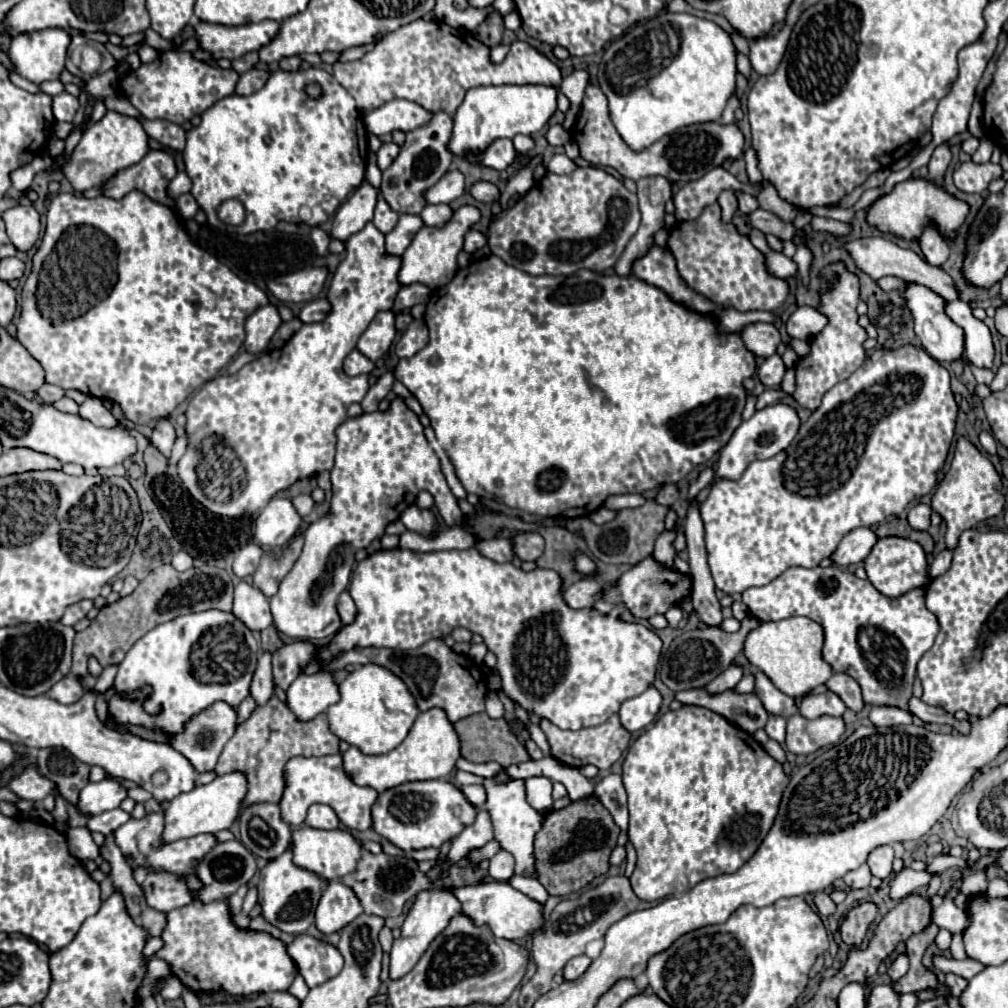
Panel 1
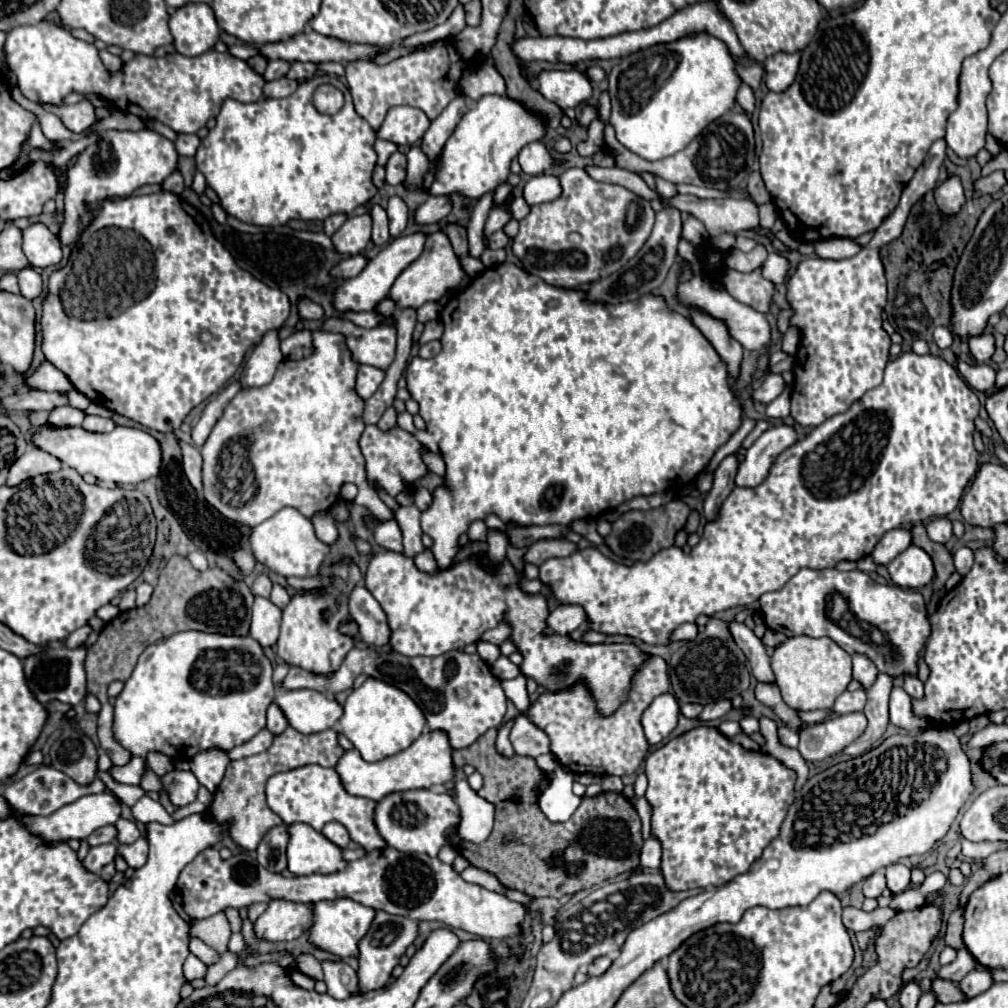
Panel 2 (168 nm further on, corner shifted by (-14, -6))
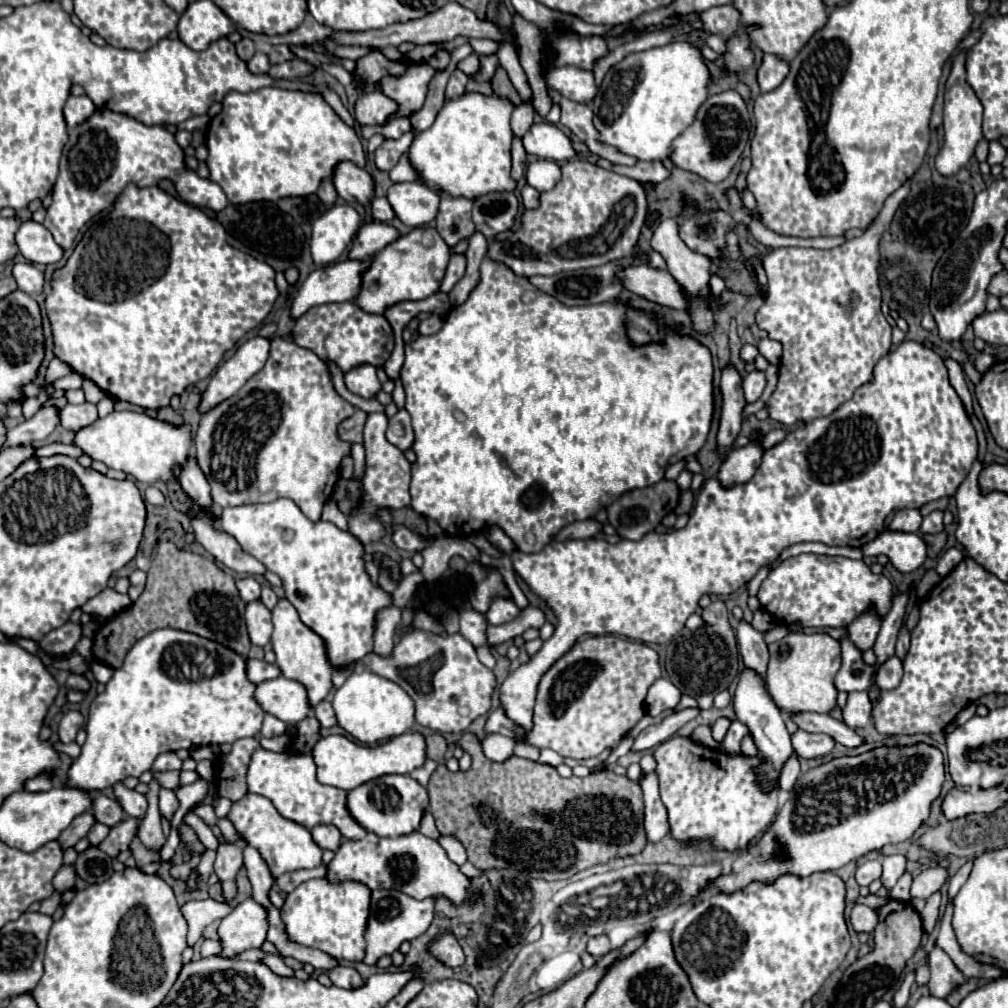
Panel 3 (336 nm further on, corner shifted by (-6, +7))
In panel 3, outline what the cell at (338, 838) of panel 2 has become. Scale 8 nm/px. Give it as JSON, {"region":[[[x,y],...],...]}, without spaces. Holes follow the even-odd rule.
{"region":[[[319,824],[311,830],[311,834],[323,850],[337,850],[341,846],[341,834],[339,834],[339,830],[335,830],[335,826]]]}

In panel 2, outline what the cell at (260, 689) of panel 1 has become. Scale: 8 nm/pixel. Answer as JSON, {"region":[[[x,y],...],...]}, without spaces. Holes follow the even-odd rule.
{"region":[[[273,703],[267,711],[267,729],[273,735],[281,735],[287,729],[287,719],[285,719],[283,711],[277,707],[277,703]]]}

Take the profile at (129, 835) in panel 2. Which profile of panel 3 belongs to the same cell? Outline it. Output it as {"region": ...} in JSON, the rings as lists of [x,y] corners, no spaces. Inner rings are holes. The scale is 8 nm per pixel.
{"region":[[[95,796],[93,798],[93,816],[97,822],[111,828],[123,820],[123,808],[119,806],[119,802],[115,802],[107,796]]]}

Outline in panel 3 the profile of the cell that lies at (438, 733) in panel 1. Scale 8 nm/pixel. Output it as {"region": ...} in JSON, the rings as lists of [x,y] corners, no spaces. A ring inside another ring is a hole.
{"region":[[[405,732],[395,736],[383,744],[363,746],[347,736],[325,736],[313,748],[313,758],[317,764],[317,778],[321,784],[337,786],[343,790],[353,790],[369,780],[375,780],[385,774],[411,774],[413,770],[421,768],[427,760],[427,742],[421,732]]]}

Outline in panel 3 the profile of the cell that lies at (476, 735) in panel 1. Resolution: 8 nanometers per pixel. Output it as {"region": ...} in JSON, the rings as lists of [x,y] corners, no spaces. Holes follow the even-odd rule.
{"region":[[[465,732],[459,738],[459,746],[471,754],[473,766],[469,772],[449,772],[445,766],[437,766],[427,786],[429,806],[437,830],[443,836],[457,838],[465,846],[469,862],[477,868],[503,870],[517,866],[531,878],[567,880],[585,868],[617,856],[633,856],[645,848],[647,838],[643,834],[643,794],[637,782],[617,776],[611,768],[593,772],[585,778],[561,778],[553,766],[519,756],[511,756],[505,762],[491,762],[483,754],[477,736],[471,732]]]}

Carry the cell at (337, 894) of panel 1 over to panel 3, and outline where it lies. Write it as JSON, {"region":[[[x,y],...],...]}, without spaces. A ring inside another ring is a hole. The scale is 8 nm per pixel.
{"region":[[[323,878],[307,880],[287,894],[281,918],[293,942],[323,950],[329,956],[357,962],[363,960],[363,930],[369,914],[369,896],[371,892],[367,886],[359,882],[341,882],[339,886],[331,886]]]}

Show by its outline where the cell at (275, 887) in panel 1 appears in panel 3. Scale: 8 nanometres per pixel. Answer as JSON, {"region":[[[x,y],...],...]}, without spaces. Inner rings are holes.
{"region":[[[241,902],[235,910],[221,920],[219,938],[223,944],[223,954],[233,958],[247,948],[261,946],[267,938],[269,922],[267,908],[259,902]]]}

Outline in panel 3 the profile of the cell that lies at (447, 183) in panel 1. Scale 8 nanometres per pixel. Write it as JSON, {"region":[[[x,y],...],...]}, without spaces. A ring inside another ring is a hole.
{"region":[[[401,182],[393,184],[387,194],[397,218],[411,228],[425,226],[435,220],[439,208],[439,196],[425,184]]]}

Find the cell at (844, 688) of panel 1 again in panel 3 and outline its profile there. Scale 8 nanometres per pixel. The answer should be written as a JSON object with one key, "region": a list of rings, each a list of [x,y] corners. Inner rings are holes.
{"region":[[[867,612],[867,614],[859,616],[851,626],[847,626],[849,640],[855,644],[855,648],[865,652],[865,650],[873,648],[879,626],[881,626],[881,620],[873,612]]]}

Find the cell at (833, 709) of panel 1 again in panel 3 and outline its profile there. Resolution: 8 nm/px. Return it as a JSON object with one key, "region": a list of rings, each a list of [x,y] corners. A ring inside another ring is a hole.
{"region":[[[847,638],[841,640],[841,648],[843,648],[843,664],[835,676],[835,688],[847,694],[867,690],[867,686],[871,684],[871,672],[875,668],[863,664],[861,650],[855,650],[855,646],[851,646]]]}

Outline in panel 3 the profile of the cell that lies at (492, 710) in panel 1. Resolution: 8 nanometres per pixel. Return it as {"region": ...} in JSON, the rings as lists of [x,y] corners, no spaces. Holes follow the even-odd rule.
{"region":[[[487,734],[483,740],[483,752],[487,754],[487,758],[491,758],[495,762],[507,760],[513,754],[513,746],[515,746],[515,742],[501,734]]]}

